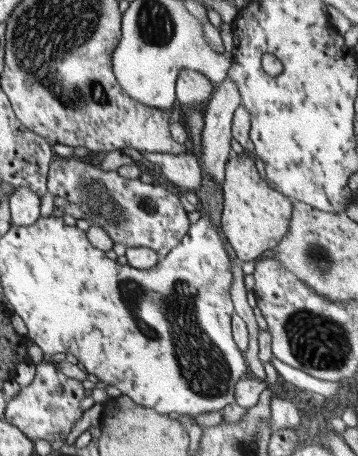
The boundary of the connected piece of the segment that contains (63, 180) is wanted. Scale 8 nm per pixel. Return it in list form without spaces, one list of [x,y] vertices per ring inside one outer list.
[[[56,156],[48,170],[47,188],[49,193],[65,197],[93,215],[93,223],[103,227],[113,242],[153,249],[159,258],[169,254],[192,225],[179,197],[171,191],[161,185],[143,183],[139,178],[126,179],[117,171],[105,172],[83,158]]]

